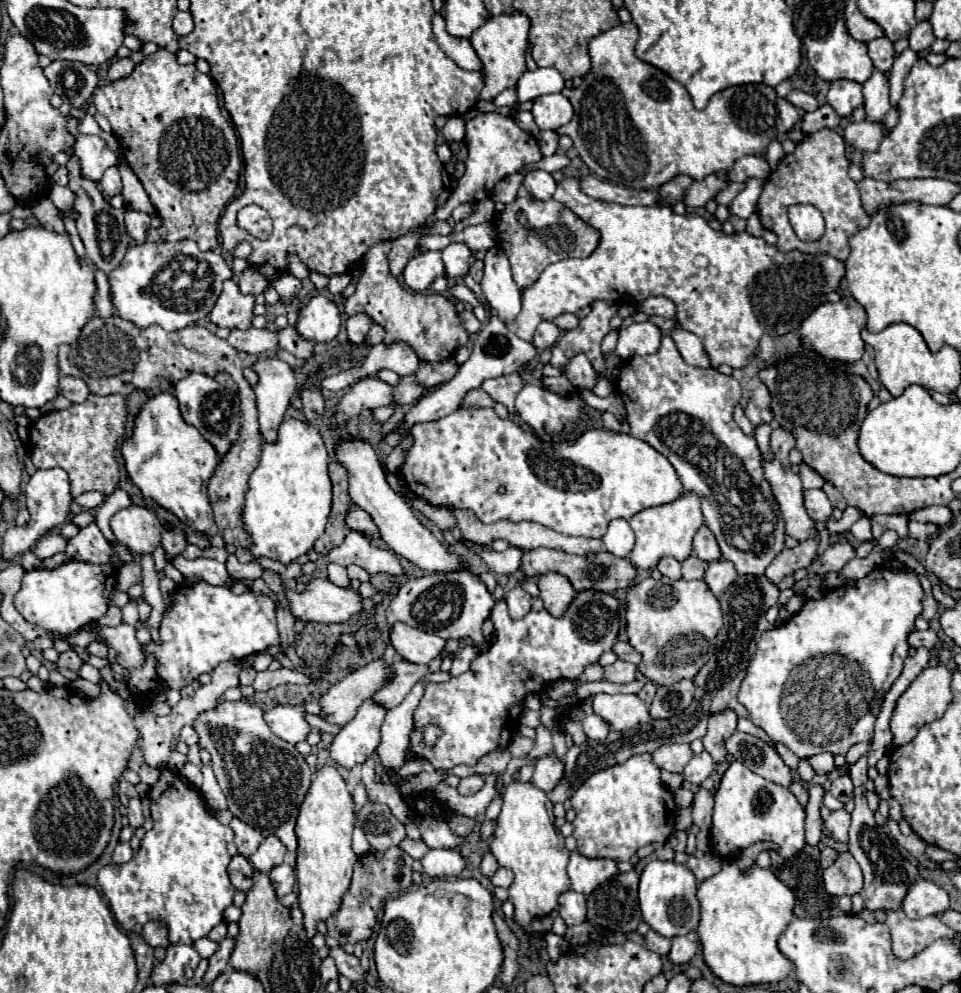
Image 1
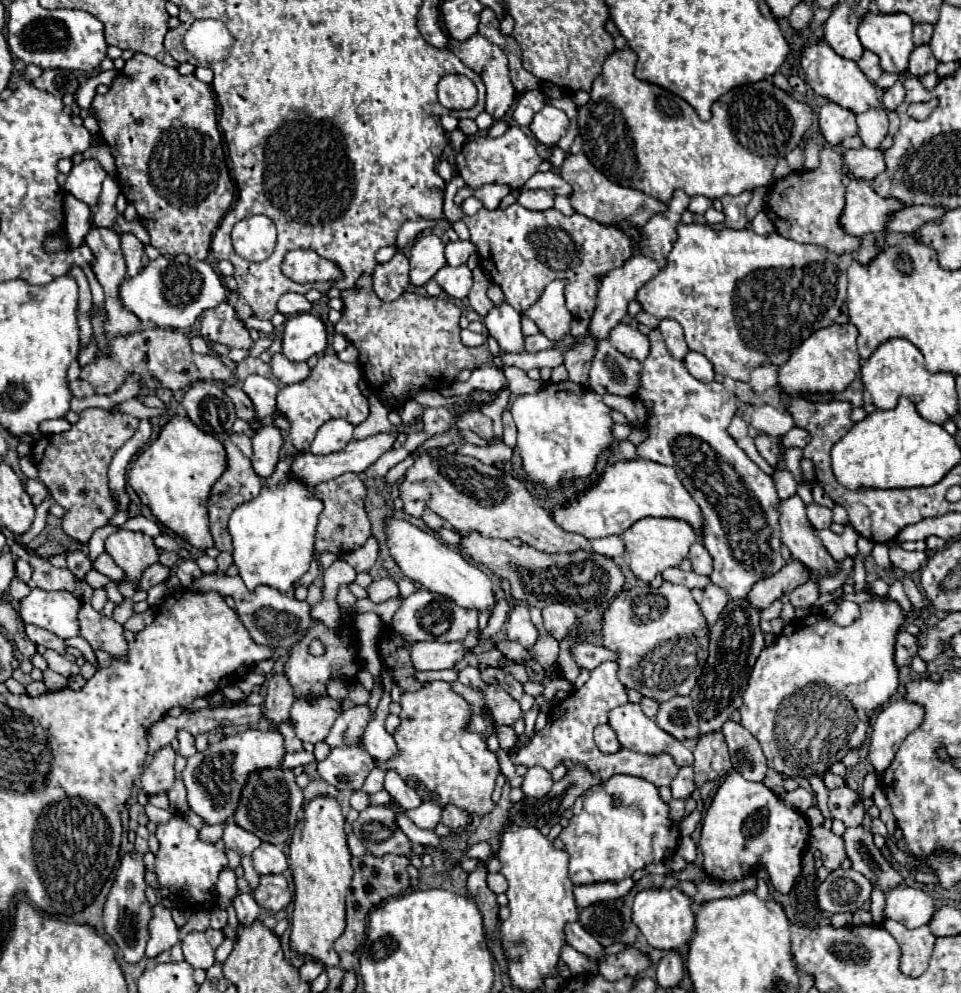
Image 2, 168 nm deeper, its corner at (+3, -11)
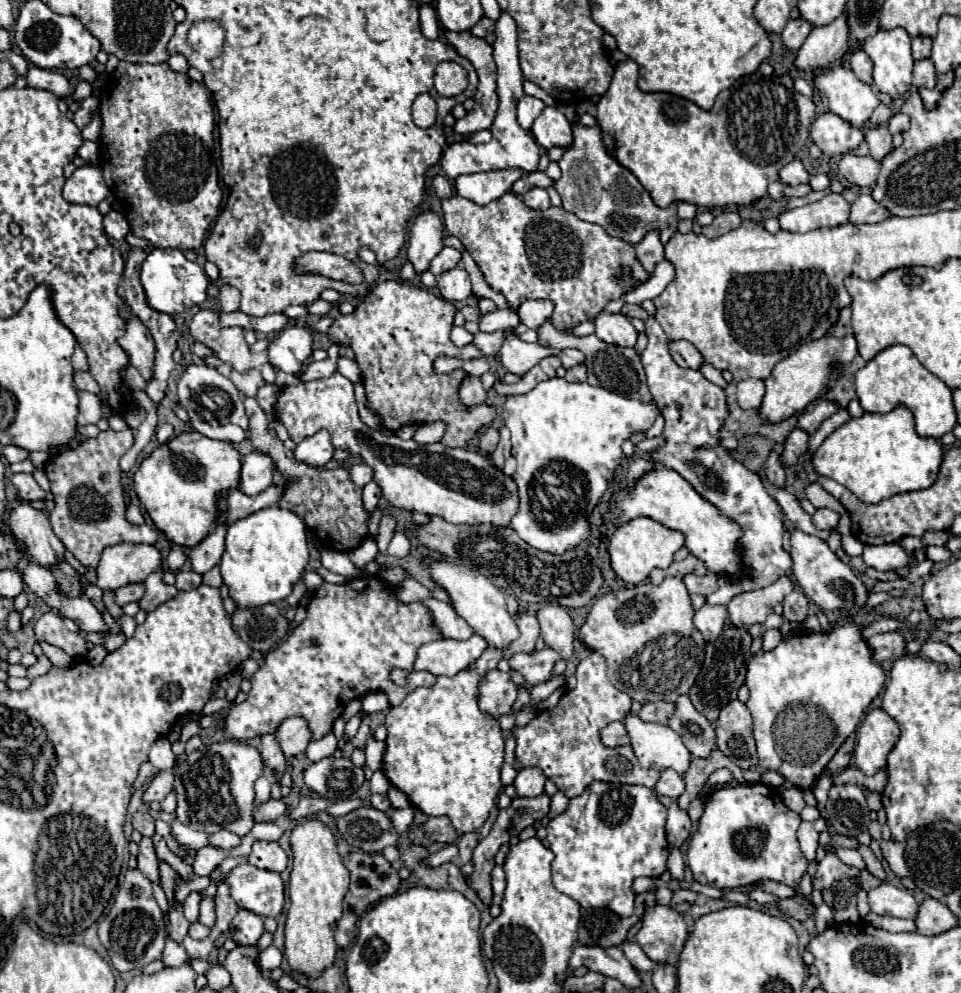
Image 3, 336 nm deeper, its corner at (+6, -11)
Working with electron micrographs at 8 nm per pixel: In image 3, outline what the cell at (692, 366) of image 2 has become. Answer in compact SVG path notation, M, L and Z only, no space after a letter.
M703 365L699 371L705 375L705 379L707 379L707 381L715 383L717 387L723 387L723 389L727 387L727 381L723 379L723 375L721 375L721 371L719 371L719 369L715 369L715 367L711 367L711 365Z

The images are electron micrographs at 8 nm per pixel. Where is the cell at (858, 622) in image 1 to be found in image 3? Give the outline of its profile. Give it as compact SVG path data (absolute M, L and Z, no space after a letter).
M847 623L835 627L831 633L795 635L789 641L781 641L773 651L755 655L747 665L745 683L751 693L747 707L753 715L753 733L761 769L773 769L793 785L811 787L835 751L861 723L867 707L885 683L885 673L871 659L871 649L861 635L861 627Z

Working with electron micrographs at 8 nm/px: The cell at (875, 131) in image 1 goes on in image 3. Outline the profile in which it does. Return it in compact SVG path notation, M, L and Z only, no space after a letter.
M847 153L839 163L839 175L843 175L851 185L873 187L879 175L879 163L873 157L857 157Z

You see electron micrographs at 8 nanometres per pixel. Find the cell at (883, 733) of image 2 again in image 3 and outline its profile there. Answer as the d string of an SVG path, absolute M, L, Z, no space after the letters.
M871 709L865 721L857 727L857 745L853 753L855 765L865 775L875 775L885 767L887 755L895 747L897 737L897 723L883 709Z

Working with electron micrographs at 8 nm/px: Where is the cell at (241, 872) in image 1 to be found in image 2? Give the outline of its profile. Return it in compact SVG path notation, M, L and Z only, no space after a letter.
M238 891L234 897L234 909L238 913L238 921L242 925L250 925L254 919L258 919L262 915L262 909L258 907L256 899L250 895L250 891L242 893Z

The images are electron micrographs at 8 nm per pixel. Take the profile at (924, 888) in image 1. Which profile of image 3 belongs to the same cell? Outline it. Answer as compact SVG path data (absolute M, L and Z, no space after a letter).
M881 883L879 887L867 893L867 903L877 915L891 915L901 919L915 919L917 901L905 889L899 889L891 883Z

